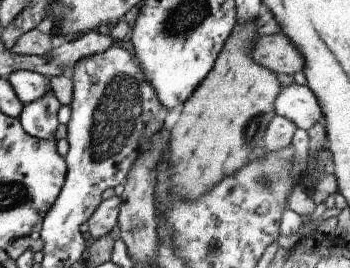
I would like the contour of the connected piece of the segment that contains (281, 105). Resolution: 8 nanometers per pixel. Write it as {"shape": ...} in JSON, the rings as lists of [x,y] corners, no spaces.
{"shape":[[[291,83],[281,87],[273,99],[272,109],[275,115],[290,120],[296,128],[306,131],[315,123],[323,123],[319,105],[307,85]]]}

